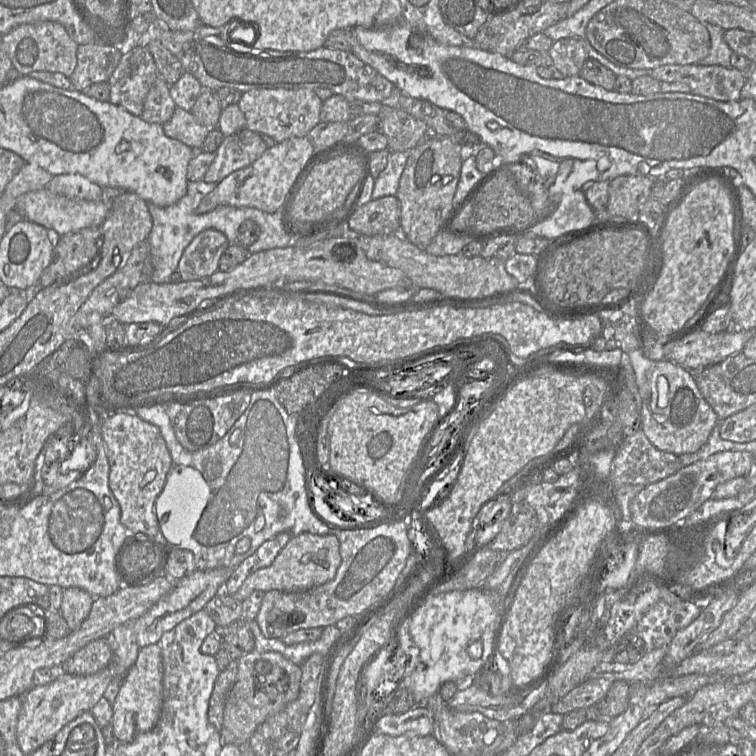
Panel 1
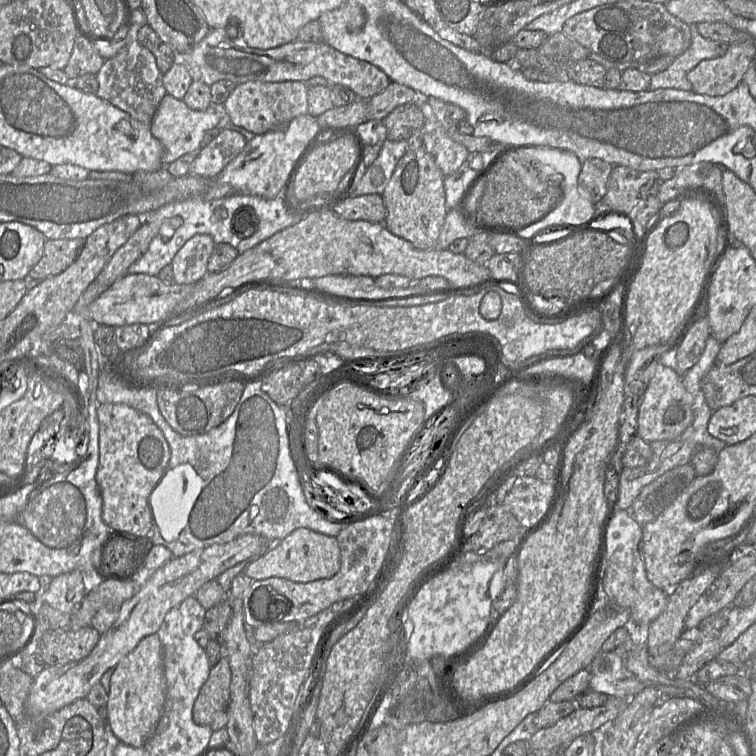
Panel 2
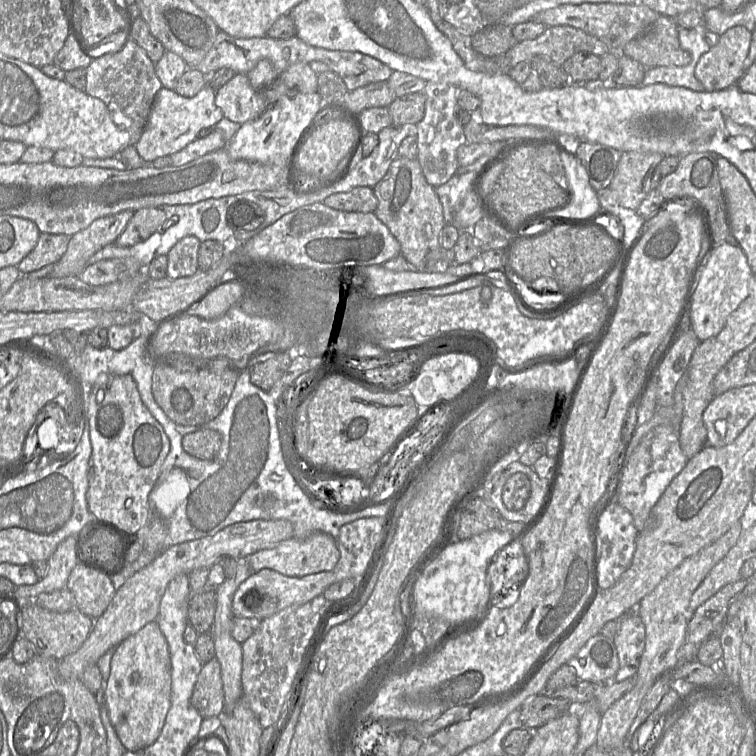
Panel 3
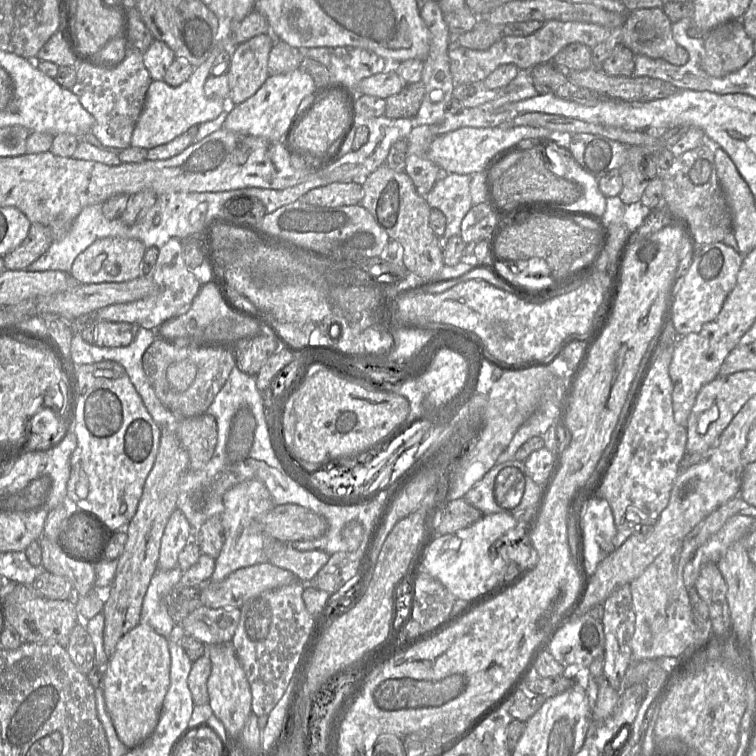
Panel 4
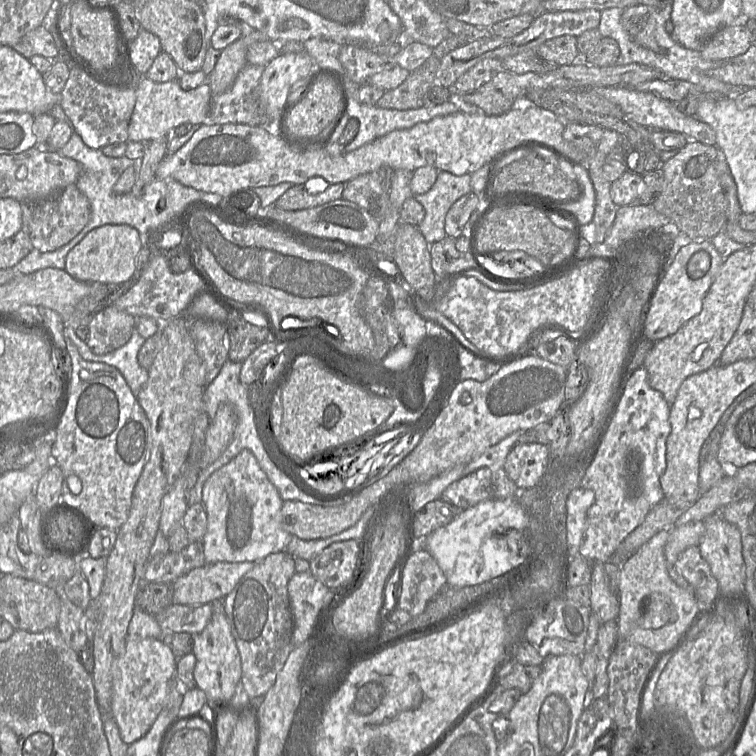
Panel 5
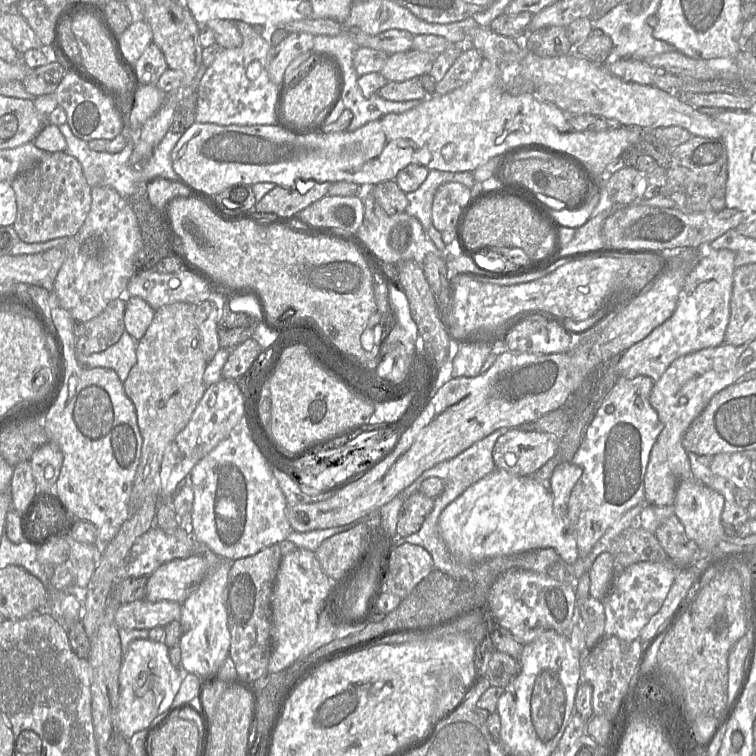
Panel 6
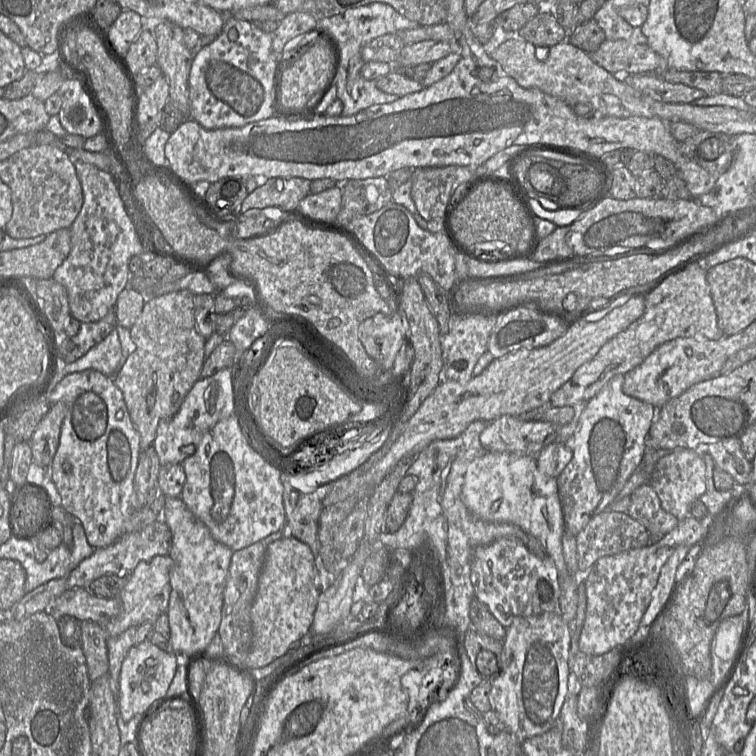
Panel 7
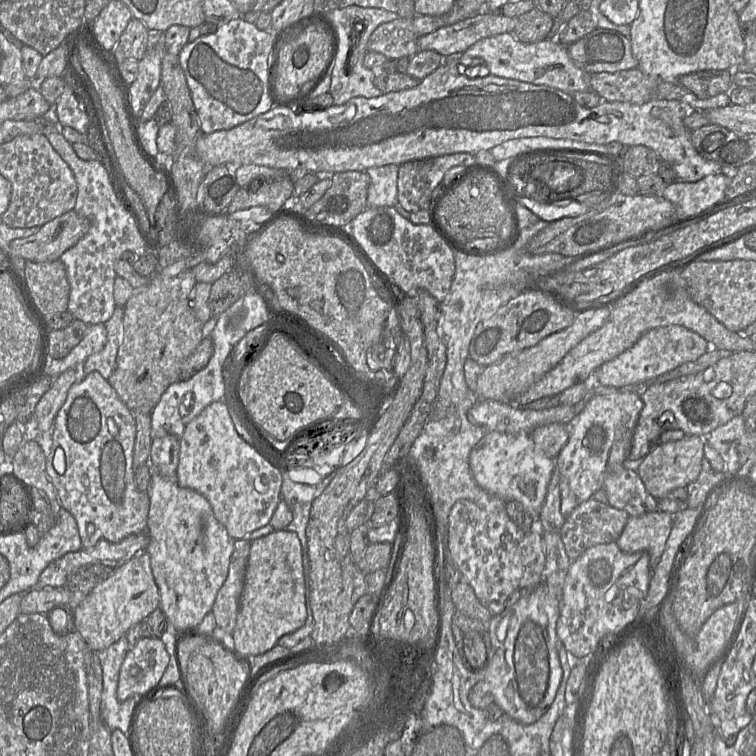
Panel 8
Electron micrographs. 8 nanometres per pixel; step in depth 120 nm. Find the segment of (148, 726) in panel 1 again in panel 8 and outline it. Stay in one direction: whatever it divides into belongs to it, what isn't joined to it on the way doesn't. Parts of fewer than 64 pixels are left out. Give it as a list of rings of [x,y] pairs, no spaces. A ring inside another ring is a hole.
[[[141,637],[127,652],[120,667],[117,698],[125,701],[138,695],[136,702],[162,688],[159,682],[170,661],[159,637]]]

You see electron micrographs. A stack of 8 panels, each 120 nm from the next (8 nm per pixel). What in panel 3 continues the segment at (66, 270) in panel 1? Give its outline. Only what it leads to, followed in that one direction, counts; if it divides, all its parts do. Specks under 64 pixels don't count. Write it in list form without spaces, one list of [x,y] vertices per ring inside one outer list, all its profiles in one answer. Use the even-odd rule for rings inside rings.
[[[41,233],[36,247],[18,264],[23,275],[57,263],[65,254],[71,236]]]

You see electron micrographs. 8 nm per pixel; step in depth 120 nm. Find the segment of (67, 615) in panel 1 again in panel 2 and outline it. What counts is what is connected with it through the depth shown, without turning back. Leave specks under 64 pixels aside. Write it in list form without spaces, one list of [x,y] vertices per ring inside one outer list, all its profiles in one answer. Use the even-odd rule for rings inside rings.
[[[74,570],[52,578],[48,589],[43,591],[43,602],[67,613],[73,613],[86,595],[83,573]]]

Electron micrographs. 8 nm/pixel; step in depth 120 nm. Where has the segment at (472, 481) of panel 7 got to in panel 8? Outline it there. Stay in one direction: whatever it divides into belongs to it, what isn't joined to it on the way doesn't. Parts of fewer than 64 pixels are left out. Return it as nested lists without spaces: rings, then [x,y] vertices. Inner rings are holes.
[[[487,432],[470,453],[470,469],[476,483],[486,491],[502,500],[514,500],[521,503],[533,520],[539,519],[539,513],[547,487],[554,469],[554,460],[547,457],[534,443],[531,435],[511,435],[502,432]]]

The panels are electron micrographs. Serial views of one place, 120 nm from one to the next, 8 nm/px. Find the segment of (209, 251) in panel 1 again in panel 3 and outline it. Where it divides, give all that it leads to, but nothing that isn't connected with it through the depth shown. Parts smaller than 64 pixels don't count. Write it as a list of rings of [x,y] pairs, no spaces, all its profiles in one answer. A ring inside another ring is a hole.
[[[186,236],[177,242],[167,254],[166,278],[178,279],[196,274],[200,245],[201,241],[195,236]]]

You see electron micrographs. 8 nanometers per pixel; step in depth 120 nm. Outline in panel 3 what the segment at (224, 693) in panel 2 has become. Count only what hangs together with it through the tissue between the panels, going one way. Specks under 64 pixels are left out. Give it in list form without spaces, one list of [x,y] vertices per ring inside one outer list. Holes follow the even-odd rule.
[[[216,658],[203,664],[190,698],[190,704],[203,719],[218,717],[224,710],[221,667]]]

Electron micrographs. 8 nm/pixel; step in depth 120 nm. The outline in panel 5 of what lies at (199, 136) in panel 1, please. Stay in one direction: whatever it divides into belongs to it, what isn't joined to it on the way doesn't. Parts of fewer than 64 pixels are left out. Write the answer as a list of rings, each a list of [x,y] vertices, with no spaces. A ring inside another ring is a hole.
[[[140,76],[136,83],[136,103],[130,119],[129,141],[148,143],[166,136],[182,124],[201,125],[208,120],[214,92],[208,83],[184,90],[178,80],[158,83]]]

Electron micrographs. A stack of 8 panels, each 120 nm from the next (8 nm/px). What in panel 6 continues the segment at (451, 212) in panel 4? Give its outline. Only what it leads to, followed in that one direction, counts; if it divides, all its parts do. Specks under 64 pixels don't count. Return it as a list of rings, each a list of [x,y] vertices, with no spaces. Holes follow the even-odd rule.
[[[430,170],[426,180],[421,186],[406,193],[408,205],[405,212],[415,217],[426,231],[432,225],[432,203],[437,189],[448,182],[458,182],[469,189],[475,186],[475,179],[472,172],[446,172]]]

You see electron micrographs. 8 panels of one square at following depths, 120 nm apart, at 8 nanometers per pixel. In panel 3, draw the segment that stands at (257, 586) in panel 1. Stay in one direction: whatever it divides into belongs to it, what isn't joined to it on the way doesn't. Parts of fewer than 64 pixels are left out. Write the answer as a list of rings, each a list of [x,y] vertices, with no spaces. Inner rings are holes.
[[[313,532],[304,539],[292,537],[282,541],[275,547],[255,552],[246,559],[253,572],[271,569],[286,576],[303,577],[331,571],[338,563],[339,556],[336,540],[331,535],[324,532]]]

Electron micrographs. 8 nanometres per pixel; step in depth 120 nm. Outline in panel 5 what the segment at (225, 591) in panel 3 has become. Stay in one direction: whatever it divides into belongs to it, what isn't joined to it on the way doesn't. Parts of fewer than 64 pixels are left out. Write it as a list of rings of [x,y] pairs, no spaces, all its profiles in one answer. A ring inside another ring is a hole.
[[[249,450],[241,451],[206,480],[202,504],[207,513],[207,529],[201,544],[207,564],[256,563],[270,554],[286,551],[293,537],[280,526],[283,500],[277,488]]]

